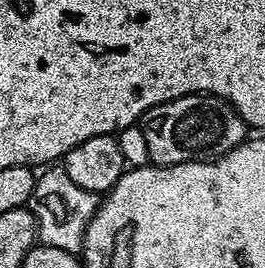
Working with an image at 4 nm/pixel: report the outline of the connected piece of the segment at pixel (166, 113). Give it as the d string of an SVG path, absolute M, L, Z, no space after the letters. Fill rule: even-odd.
M183 95L169 103L154 105L141 117L138 126L146 136L152 163L158 167L175 163L207 163L233 151L246 138L244 118L215 95Z

